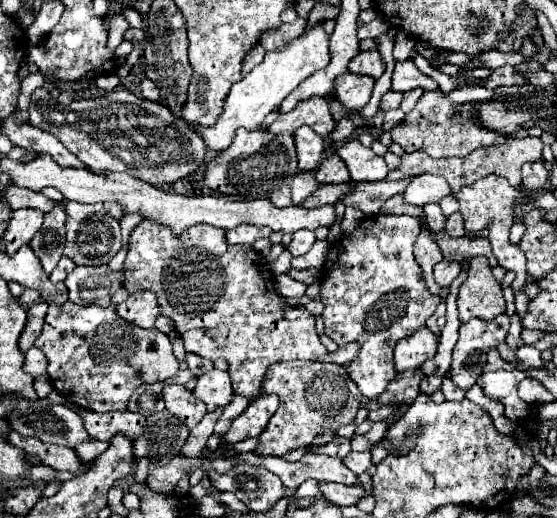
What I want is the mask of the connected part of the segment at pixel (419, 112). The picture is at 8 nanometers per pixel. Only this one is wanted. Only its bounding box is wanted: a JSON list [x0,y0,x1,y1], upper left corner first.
[390,90,510,158]

